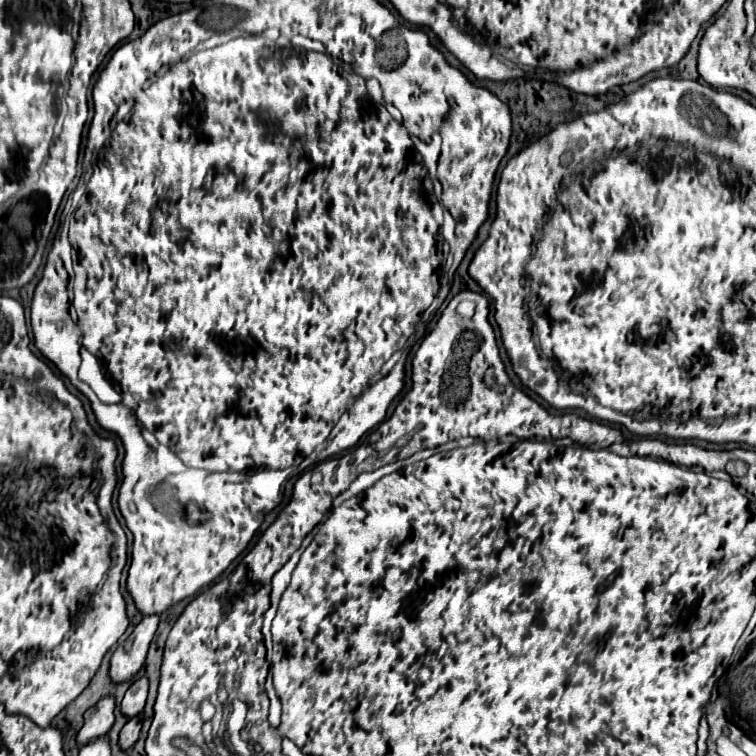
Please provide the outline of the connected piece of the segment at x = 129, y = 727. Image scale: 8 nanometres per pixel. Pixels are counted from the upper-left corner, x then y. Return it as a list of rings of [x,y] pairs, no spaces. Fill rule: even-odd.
[[[136,716],[134,720],[126,722],[126,726],[120,732],[120,746],[122,746],[122,750],[130,750],[136,744],[136,740],[140,736],[140,728],[142,728],[140,716]]]

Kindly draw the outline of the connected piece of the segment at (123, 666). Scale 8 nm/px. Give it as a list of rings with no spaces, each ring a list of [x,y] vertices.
[[[156,614],[152,616],[144,616],[134,632],[126,638],[126,642],[122,642],[116,652],[110,658],[110,676],[114,682],[124,682],[128,678],[132,678],[144,664],[148,646],[156,634],[160,618]]]

